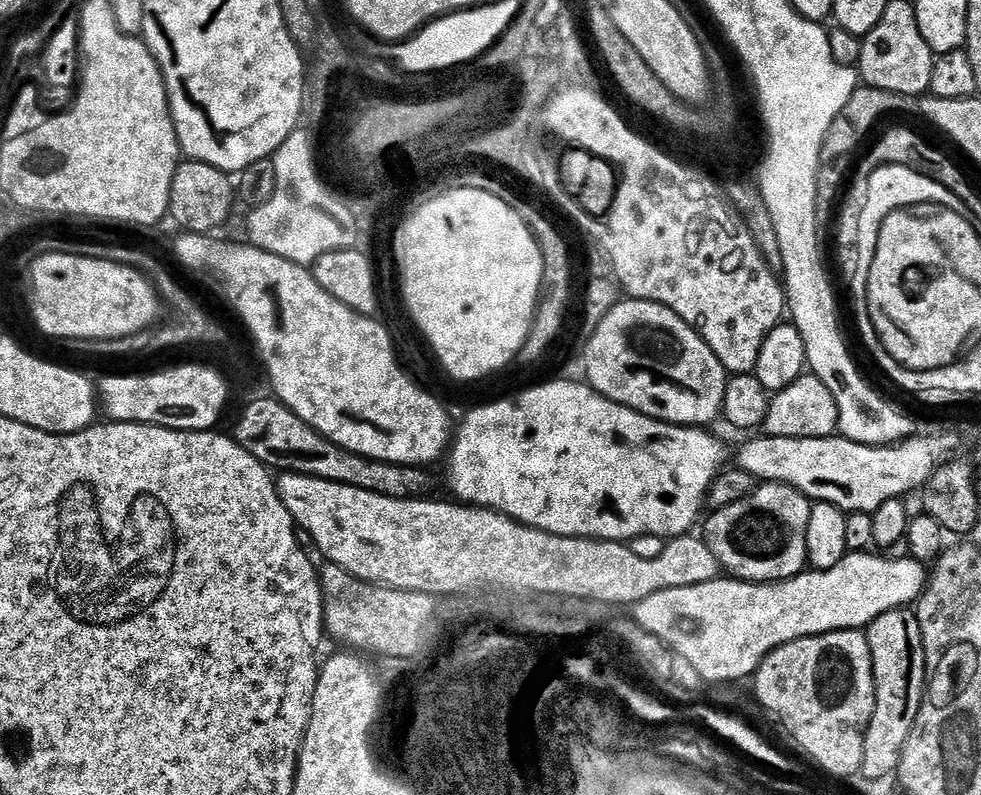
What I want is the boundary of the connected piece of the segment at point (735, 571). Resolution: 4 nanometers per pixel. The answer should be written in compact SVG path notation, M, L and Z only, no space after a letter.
M767 482L761 483L759 486L753 487L752 492L746 498L742 498L738 502L734 502L725 508L717 508L711 513L712 517L708 521L705 519L704 532L702 531L702 539L710 546L710 550L714 554L714 558L718 558L721 569L729 577L738 580L749 580L752 584L772 584L776 580L789 580L798 575L798 573L805 571L808 564L808 551L806 550L806 526L810 522L810 510L812 509L813 501L809 500L807 496L803 496L798 490L794 490L785 484L770 484Z

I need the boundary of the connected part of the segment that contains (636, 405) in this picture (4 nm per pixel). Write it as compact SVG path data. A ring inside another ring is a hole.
M624 298L601 320L601 324L591 329L588 345L582 349L587 363L587 383L595 392L618 402L643 416L655 420L665 420L668 424L685 426L708 426L715 416L724 411L726 386L729 373L724 371L722 362L706 346L702 337L692 329L674 310L649 300Z

